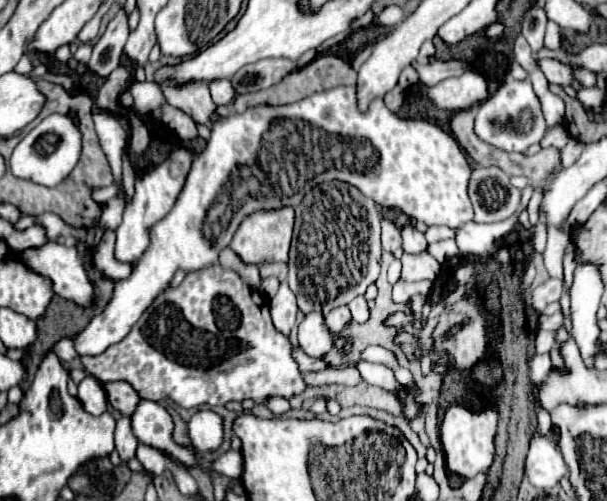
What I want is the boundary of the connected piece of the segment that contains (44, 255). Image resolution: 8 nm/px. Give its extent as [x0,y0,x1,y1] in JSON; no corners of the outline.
[21,241,95,307]

